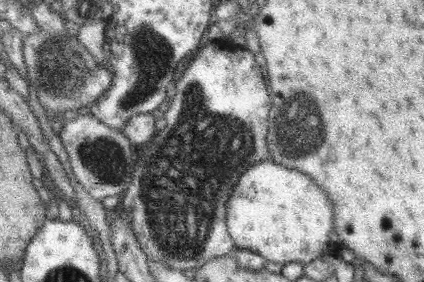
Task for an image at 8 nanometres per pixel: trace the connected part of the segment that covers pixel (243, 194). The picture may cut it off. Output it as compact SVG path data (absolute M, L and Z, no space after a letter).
M259 161L247 167L239 181L233 185L233 195L225 203L225 226L236 249L250 250L265 261L275 263L307 263L320 258L329 247L329 234L333 231L333 206L323 189L313 185L311 179L299 171L291 171L271 161Z

